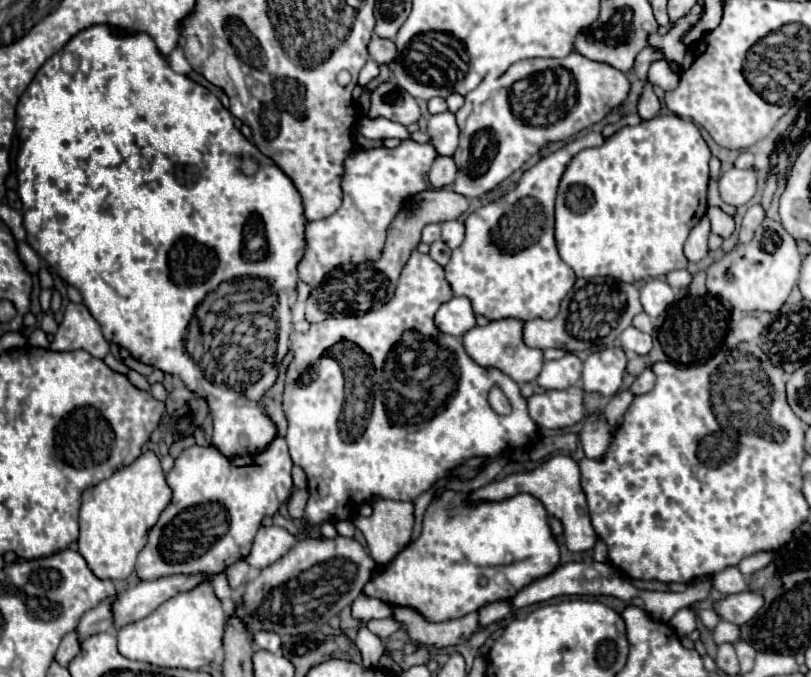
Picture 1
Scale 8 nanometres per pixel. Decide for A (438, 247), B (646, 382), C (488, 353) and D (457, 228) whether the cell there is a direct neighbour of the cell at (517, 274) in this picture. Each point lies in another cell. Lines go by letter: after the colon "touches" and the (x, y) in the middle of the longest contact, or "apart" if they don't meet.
A: touches (449, 258)
B: apart
C: touches (508, 317)
D: touches (464, 235)

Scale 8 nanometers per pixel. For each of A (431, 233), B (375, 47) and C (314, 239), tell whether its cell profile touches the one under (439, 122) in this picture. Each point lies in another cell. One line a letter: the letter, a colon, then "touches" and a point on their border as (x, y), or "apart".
A: apart
B: apart
C: touches (434, 146)

